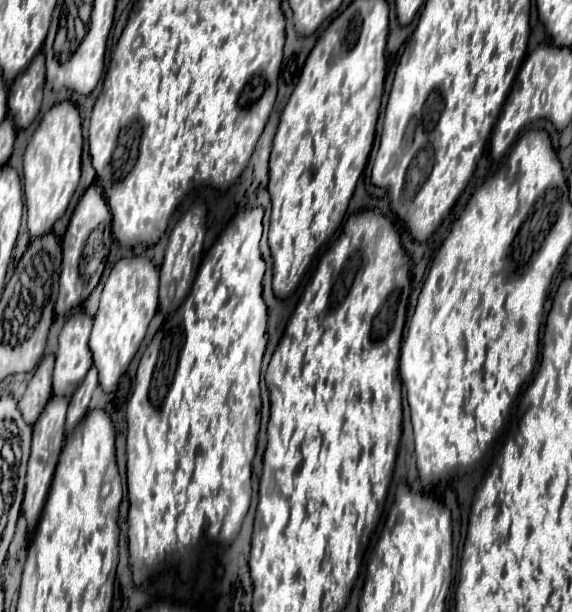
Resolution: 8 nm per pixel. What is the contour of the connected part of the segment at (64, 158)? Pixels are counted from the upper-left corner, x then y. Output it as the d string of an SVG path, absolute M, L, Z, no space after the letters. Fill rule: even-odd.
M72 101L54 105L32 135L24 153L24 195L28 207L28 229L32 237L50 233L54 223L66 213L80 181L82 143L82 123Z

